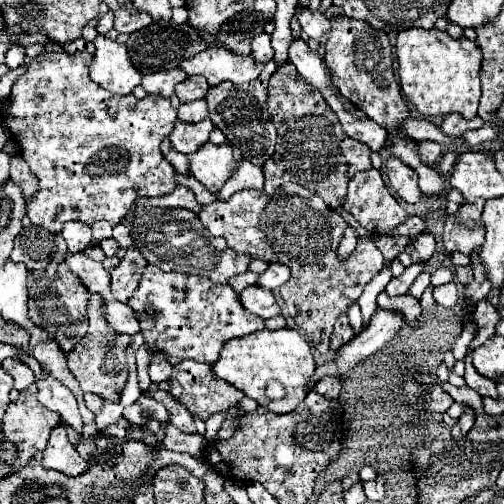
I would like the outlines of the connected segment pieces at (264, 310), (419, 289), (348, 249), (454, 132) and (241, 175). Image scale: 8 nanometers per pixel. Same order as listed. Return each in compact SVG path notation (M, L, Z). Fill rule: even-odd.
M247 286L243 292L239 292L239 300L247 312L251 312L259 318L271 318L271 316L279 314L279 306L277 306L271 290Z
M421 273L409 289L409 295L419 300L425 289L430 286L430 273Z
M347 226L345 234L343 234L343 240L339 244L339 260L347 260L351 256L351 252L355 252L355 246L357 246L357 234L355 234L355 228L353 226Z
M447 114L445 118L443 118L443 124L441 124L441 128L443 128L443 132L447 134L447 136L461 136L463 132L467 132L467 130L477 130L477 128L481 128L483 126L483 120L479 118L479 116L475 116L473 120L465 120L463 116L459 116L459 114Z
M243 160L239 170L223 184L219 192L219 200L229 200L235 192L243 188L263 188L263 170L247 160Z

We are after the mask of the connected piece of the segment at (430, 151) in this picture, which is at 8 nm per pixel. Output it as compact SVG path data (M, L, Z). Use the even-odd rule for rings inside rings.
M419 142L417 148L419 148L419 154L421 154L423 162L429 162L431 166L437 164L443 156L443 146L435 144L435 142Z

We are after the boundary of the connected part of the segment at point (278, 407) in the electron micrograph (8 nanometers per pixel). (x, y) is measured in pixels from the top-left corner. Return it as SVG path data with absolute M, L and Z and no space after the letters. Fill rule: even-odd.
M279 328L279 330L259 330L241 338L233 338L223 344L219 352L219 360L211 366L211 372L241 390L247 398L255 400L257 404L269 408L277 414L287 414L295 410L299 402L305 398L307 378L311 378L315 370L315 360L311 354L309 344L297 330ZM269 380L279 380L285 388L285 396L281 400L271 400L265 394Z

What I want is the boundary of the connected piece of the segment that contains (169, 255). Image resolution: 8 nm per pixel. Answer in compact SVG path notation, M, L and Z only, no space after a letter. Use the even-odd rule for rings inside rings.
M143 208L131 210L119 226L113 228L113 238L121 244L121 248L139 248L143 258L149 264L169 262L173 272L191 272L205 274L213 282L225 284L233 274L241 274L247 270L249 260L243 254L235 254L229 250L223 238L213 238L199 220L195 220L195 212L185 208Z

